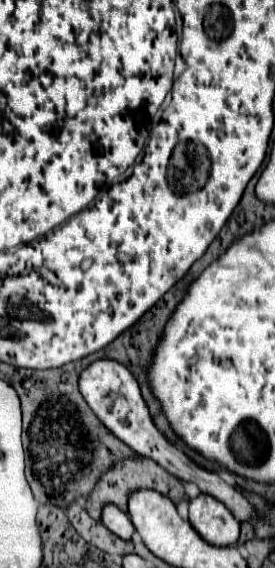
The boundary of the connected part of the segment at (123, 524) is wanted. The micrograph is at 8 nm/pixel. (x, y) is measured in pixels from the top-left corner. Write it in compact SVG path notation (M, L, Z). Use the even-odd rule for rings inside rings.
M105 504L103 506L103 510L101 510L101 522L113 532L113 534L117 534L119 538L131 538L131 534L133 534L133 524L129 522L129 516L121 510L121 508L117 508L115 504Z

